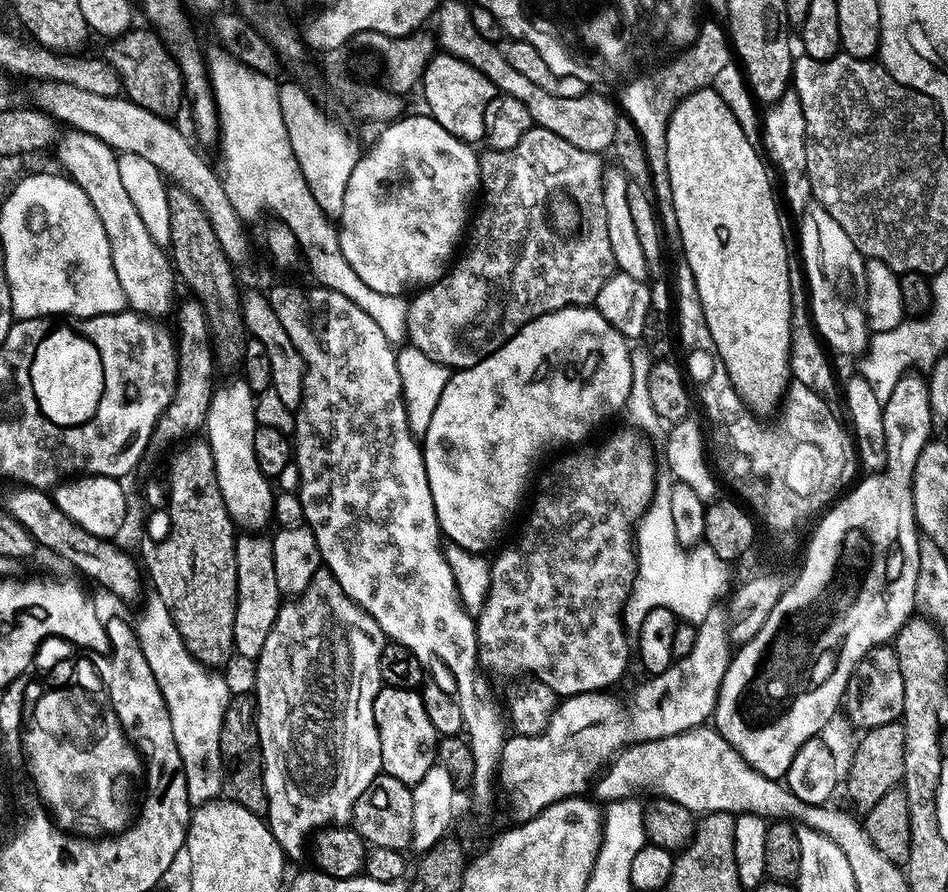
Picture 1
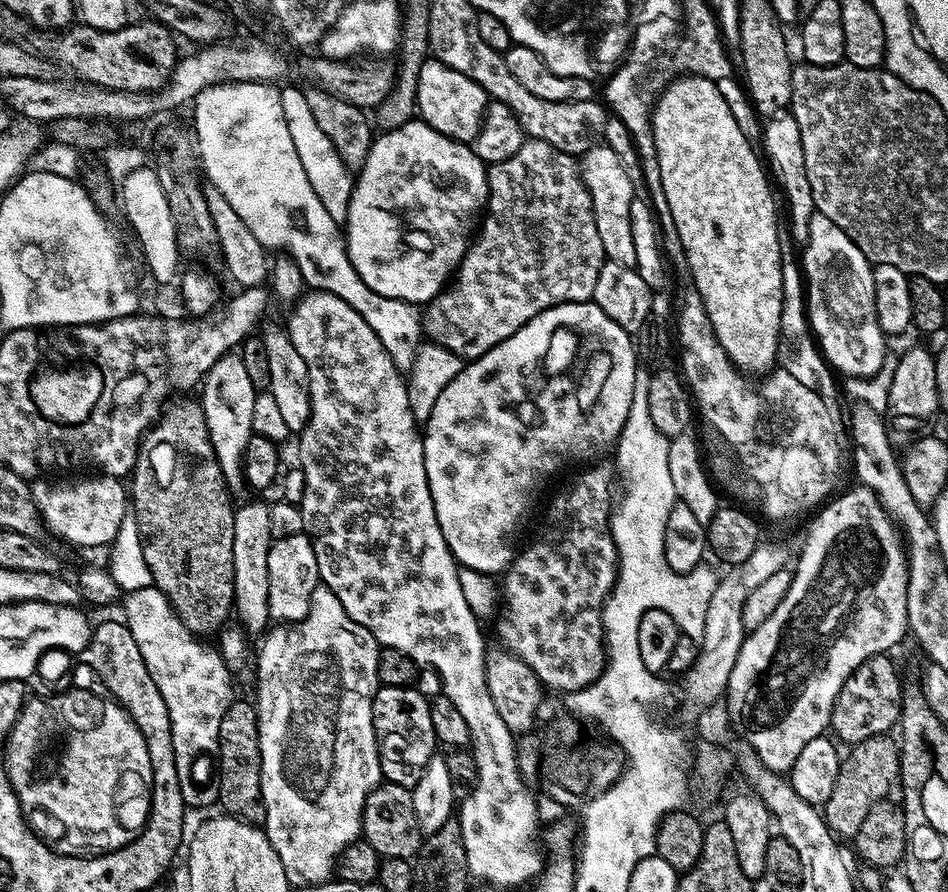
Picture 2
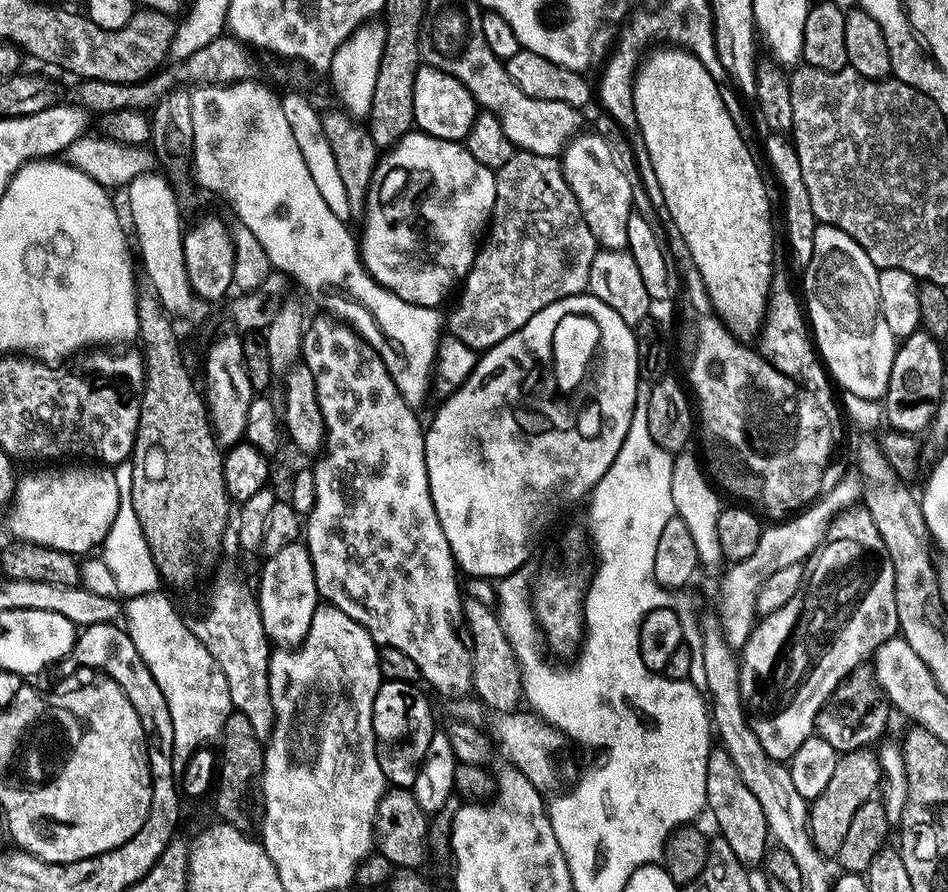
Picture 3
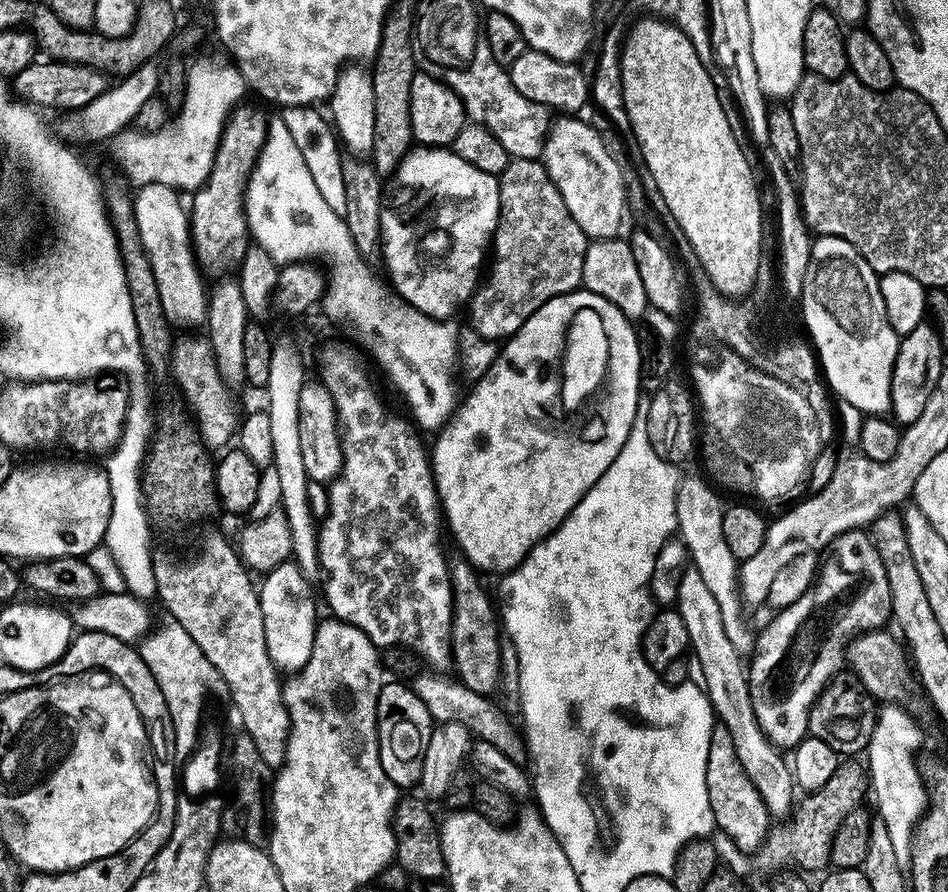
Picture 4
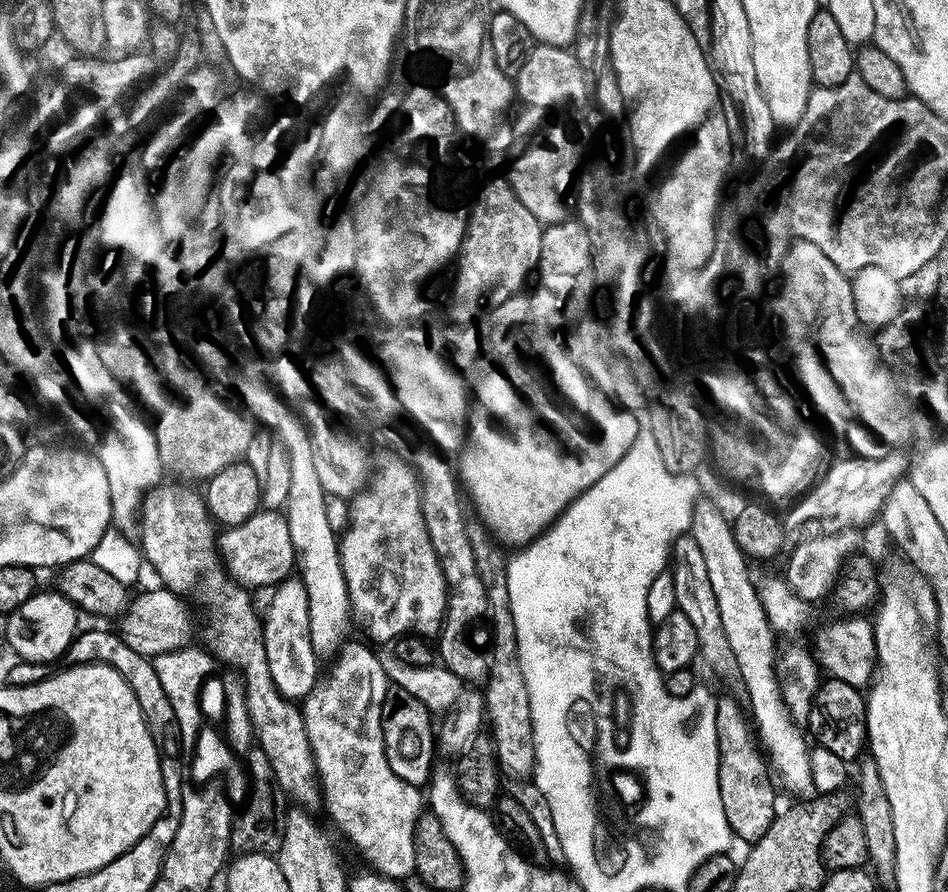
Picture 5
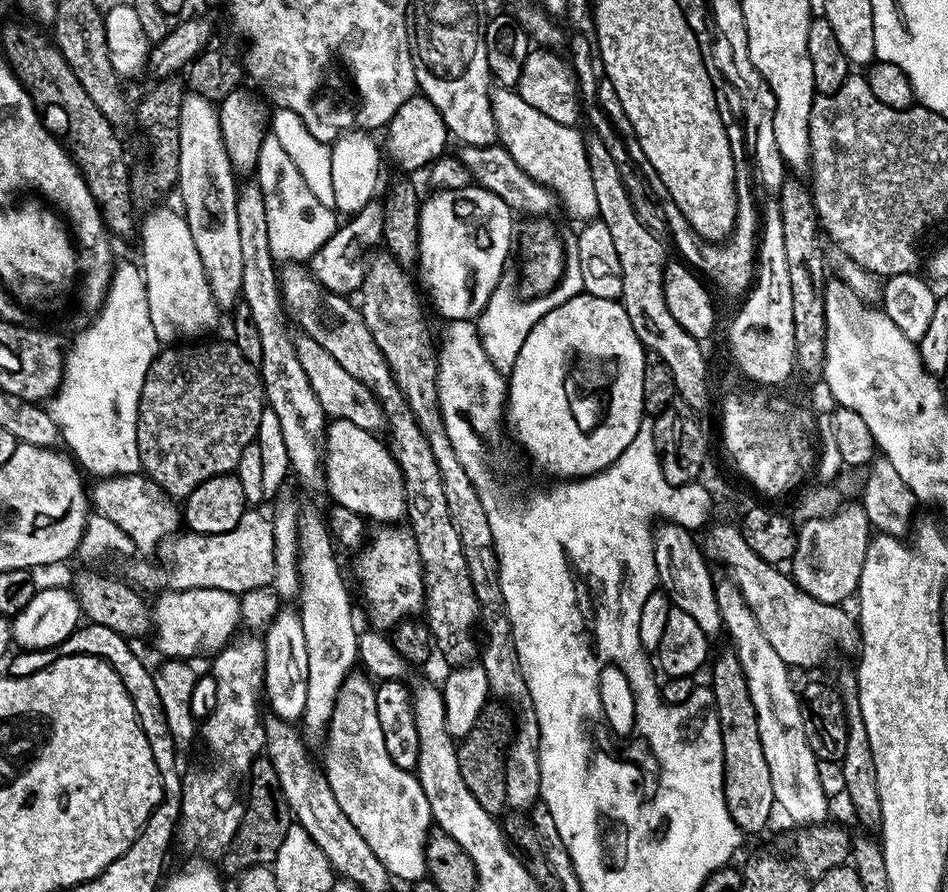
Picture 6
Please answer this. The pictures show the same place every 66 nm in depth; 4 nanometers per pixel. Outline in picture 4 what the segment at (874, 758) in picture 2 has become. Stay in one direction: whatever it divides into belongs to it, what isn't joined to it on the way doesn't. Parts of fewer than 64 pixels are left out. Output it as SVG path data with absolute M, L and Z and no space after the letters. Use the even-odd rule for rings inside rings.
M841 762L834 770L834 774L830 774L830 782L826 782L826 786L822 786L817 792L807 793L803 797L804 801L801 804L799 801L795 805L787 821L788 828L773 827L769 831L767 840L755 857L756 864L762 871L772 874L777 870L787 869L789 865L800 870L829 867L834 834L838 834L838 826L842 826L842 818L846 818L850 810L861 807L865 803L864 792L866 796L870 788L870 777L865 765L852 763L856 762Z

